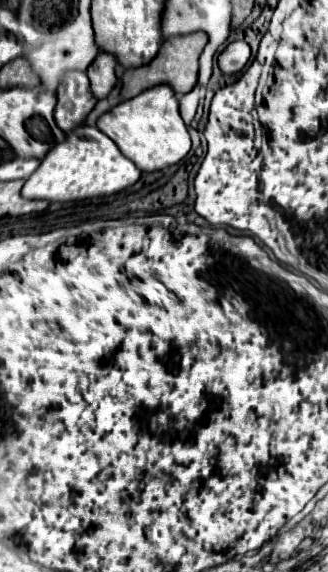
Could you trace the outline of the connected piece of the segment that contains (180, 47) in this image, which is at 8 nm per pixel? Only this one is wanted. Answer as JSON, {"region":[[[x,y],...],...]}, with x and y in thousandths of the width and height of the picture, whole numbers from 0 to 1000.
{"region":[[[588,56],[570,63],[527,63],[527,66],[503,66],[491,77],[485,94],[448,112],[448,115],[424,115],[424,119],[393,119],[375,129],[375,154],[369,154],[369,171],[393,175],[418,164],[430,164],[436,157],[479,150],[479,147],[515,147],[540,168],[558,168],[570,161],[588,157],[588,150],[601,147],[601,129],[607,129],[607,98],[625,84],[625,77],[637,73],[625,56]]]}

